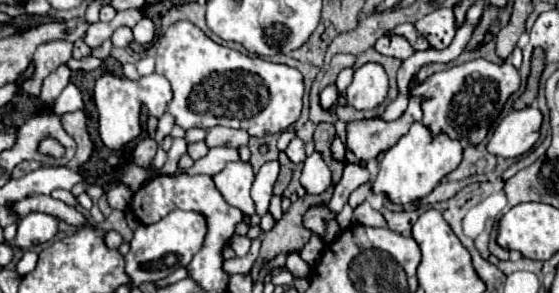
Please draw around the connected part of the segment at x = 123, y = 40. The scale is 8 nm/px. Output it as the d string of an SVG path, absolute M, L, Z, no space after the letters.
M119 27L113 35L111 35L112 44L118 48L125 48L133 40L133 33L129 27Z

